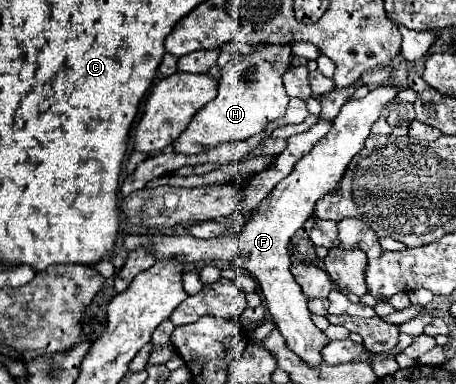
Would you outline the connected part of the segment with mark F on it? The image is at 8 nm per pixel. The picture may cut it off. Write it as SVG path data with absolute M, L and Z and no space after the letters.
M376 87L372 89L364 99L358 99L358 101L348 101L340 113L336 115L334 123L332 123L332 129L326 133L326 137L322 137L310 153L306 153L298 163L296 167L292 169L292 173L280 181L272 193L268 193L268 197L264 197L264 201L252 211L252 219L248 221L246 229L240 233L240 235L230 235L230 237L216 237L216 239L198 239L198 237L192 237L192 235L128 235L124 245L128 251L136 249L138 245L148 245L154 253L156 253L156 259L166 259L166 257L172 257L176 255L178 259L182 261L188 261L188 263L194 263L194 261L200 261L200 259L226 259L226 261L232 261L236 267L242 267L246 271L250 271L250 275L258 281L258 287L260 287L260 293L264 295L266 299L266 307L274 319L274 323L278 325L282 337L286 339L286 345L288 349L292 349L304 363L308 365L322 365L324 359L322 359L322 349L330 343L330 339L324 335L324 331L320 331L312 319L310 319L310 311L308 311L308 299L304 297L300 285L294 281L292 273L290 273L290 239L292 235L306 223L306 219L314 213L314 205L318 199L322 199L324 195L328 193L334 193L340 185L340 179L344 177L346 173L346 167L350 163L350 159L362 151L364 147L364 141L368 139L370 135L370 127L376 123L376 119L380 117L380 109L396 97L396 87Z

